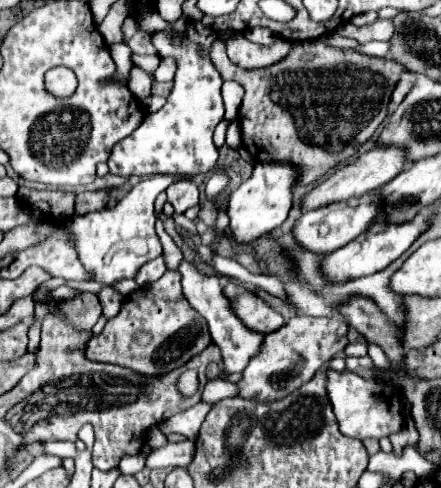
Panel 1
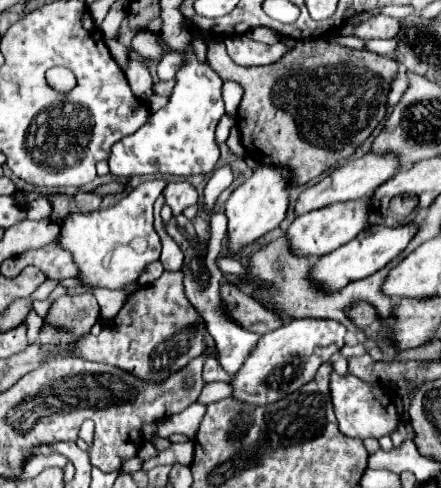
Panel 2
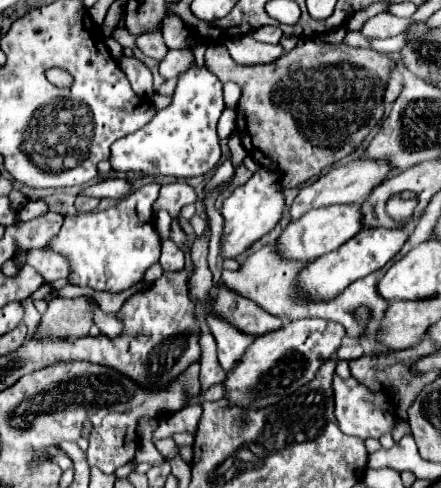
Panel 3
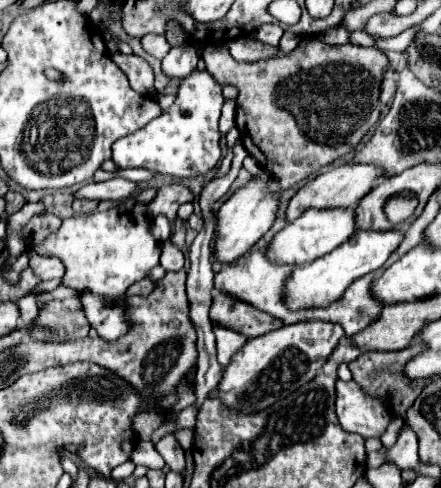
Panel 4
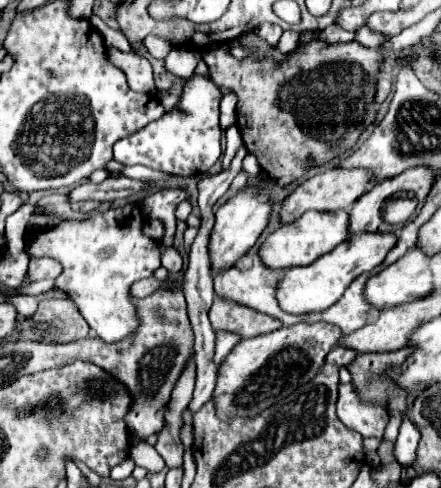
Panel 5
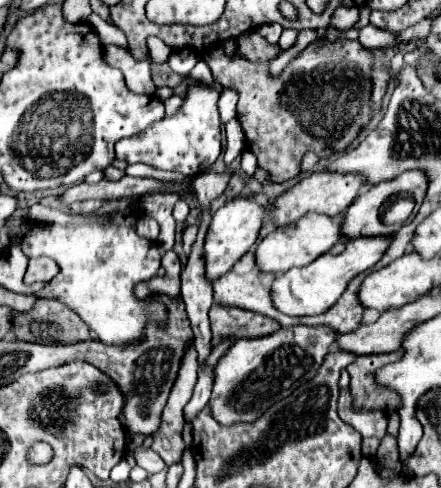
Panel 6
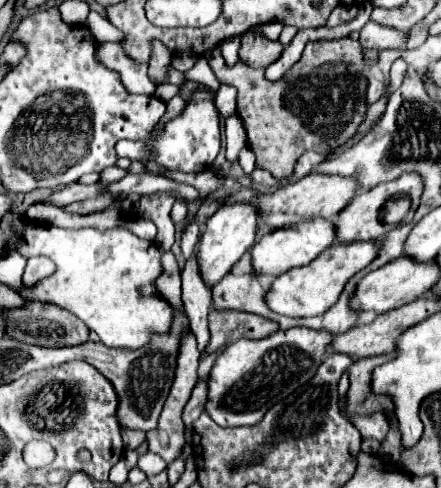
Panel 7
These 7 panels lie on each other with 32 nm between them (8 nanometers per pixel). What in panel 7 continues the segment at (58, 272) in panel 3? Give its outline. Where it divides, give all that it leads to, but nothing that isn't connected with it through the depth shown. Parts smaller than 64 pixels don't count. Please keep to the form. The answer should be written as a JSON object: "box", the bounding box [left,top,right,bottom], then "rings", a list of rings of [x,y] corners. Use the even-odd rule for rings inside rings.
{"box":[24,258,56,286],"rings":[[[36,258],[36,260],[28,260],[26,272],[24,272],[24,284],[32,286],[38,280],[42,280],[44,276],[50,276],[56,268],[52,266],[52,262],[48,258]]]}

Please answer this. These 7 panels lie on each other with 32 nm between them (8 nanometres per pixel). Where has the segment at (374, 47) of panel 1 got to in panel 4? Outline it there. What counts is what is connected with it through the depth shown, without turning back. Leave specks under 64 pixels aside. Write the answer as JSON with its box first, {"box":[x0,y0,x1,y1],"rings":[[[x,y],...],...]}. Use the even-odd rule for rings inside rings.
{"box":[374,30,414,52],"rings":[[[404,30],[400,36],[392,36],[388,40],[376,40],[374,46],[382,52],[404,52],[404,48],[412,40],[412,36],[414,36],[414,30]]]}

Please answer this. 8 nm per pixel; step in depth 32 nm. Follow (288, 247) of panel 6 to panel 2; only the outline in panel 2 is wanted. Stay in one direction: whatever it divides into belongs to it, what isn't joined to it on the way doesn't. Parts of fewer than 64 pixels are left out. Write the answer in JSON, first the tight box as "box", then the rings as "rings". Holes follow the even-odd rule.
{"box":[288,198,372,256],"rings":[[[370,198],[330,204],[330,206],[312,210],[312,212],[308,212],[304,216],[298,216],[292,222],[292,226],[288,228],[290,246],[300,256],[324,256],[324,254],[344,246],[348,240],[354,240],[356,234],[360,234],[364,228],[368,228],[370,212],[372,212]]]}

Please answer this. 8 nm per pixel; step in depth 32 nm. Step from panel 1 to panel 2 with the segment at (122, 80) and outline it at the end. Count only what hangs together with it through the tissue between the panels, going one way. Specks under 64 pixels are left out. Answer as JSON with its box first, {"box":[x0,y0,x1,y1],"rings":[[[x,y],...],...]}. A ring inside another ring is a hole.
{"box":[108,40,130,72],"rings":[[[108,40],[108,48],[112,52],[112,58],[116,60],[116,64],[120,64],[120,68],[124,72],[124,64],[128,64],[128,52],[130,52],[130,48],[126,48],[124,44],[120,44],[118,40]]]}

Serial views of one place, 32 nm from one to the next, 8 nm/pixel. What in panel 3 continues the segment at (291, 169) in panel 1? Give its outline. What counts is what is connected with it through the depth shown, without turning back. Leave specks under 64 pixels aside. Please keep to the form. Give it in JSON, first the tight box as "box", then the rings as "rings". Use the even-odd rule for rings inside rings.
{"box":[222,168,284,258],"rings":[[[260,168],[252,174],[252,178],[238,186],[226,200],[222,208],[222,216],[226,220],[224,224],[224,238],[222,238],[222,256],[224,258],[236,258],[246,248],[250,248],[258,238],[268,234],[282,218],[284,212],[284,192],[282,192],[282,174],[276,170]]]}

